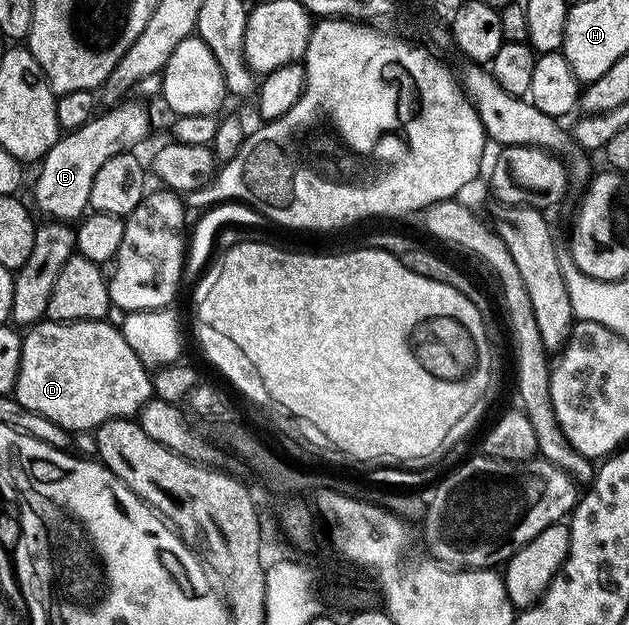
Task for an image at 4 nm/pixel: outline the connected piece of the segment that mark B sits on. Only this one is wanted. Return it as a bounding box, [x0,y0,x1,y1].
[37,98,149,222]

